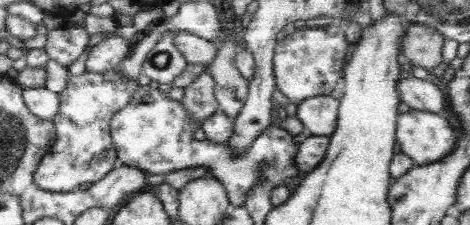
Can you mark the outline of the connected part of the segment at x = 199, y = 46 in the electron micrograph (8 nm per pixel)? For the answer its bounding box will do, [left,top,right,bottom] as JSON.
[174,31,217,68]

